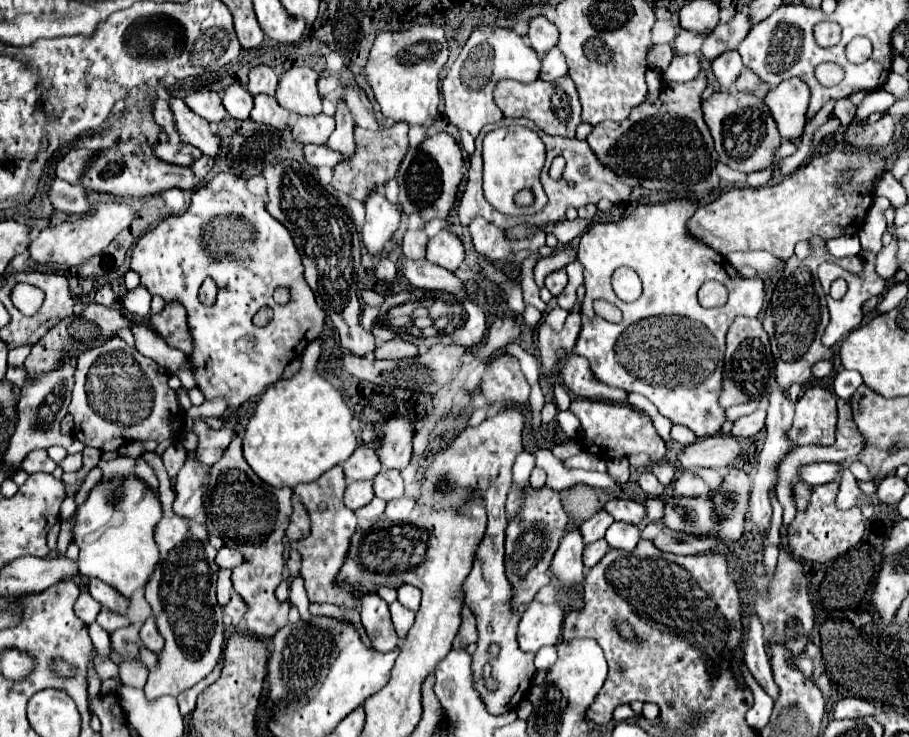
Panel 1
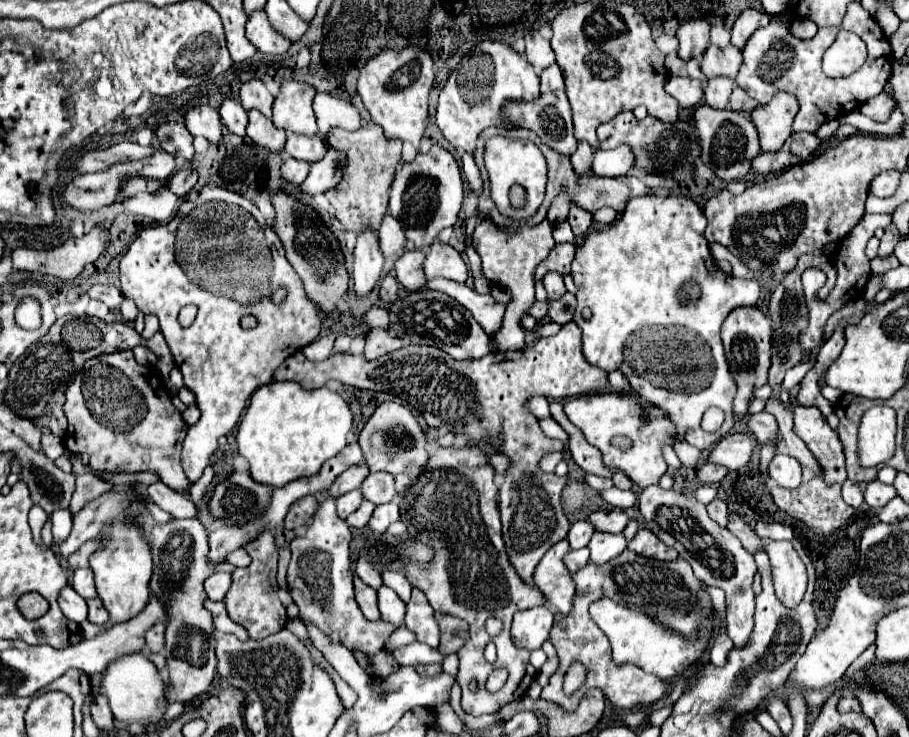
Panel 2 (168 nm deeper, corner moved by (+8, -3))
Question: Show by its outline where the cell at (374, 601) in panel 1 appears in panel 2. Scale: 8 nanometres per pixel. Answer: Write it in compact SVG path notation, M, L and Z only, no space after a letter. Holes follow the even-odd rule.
M354 575L354 589L356 589L356 601L358 601L364 617L368 617L370 621L378 621L380 611L376 605L376 591L370 585L366 585L358 575Z

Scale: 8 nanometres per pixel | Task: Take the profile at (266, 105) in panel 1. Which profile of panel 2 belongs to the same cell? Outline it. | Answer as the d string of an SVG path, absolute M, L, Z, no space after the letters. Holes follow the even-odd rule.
M252 109L248 115L250 115L248 137L256 145L260 145L260 147L264 147L264 149L268 149L272 153L282 153L284 143L286 143L286 133L276 129L274 123L268 117L264 117L260 111L256 111L256 109Z

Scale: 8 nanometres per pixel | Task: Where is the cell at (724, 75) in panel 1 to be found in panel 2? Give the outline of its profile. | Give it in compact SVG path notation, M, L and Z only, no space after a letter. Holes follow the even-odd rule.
M710 79L708 85L704 87L704 103L710 105L712 109L728 109L728 99L732 93L734 81L728 79Z

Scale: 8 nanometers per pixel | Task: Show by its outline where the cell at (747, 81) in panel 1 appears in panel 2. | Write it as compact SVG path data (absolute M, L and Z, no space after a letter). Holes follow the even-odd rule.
M734 87L732 95L730 95L730 109L732 111L742 111L742 113L752 113L752 109L756 109L758 103L752 101L748 97L748 93L744 93L744 89Z

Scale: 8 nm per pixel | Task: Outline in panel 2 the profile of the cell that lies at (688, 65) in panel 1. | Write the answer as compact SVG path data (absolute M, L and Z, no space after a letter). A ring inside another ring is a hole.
M670 77L666 91L678 101L682 109L694 109L702 101L702 83L688 77Z

